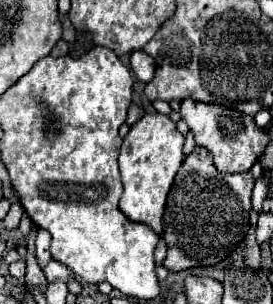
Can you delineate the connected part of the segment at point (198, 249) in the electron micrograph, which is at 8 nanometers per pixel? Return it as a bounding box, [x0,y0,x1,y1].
[162,146,256,272]

